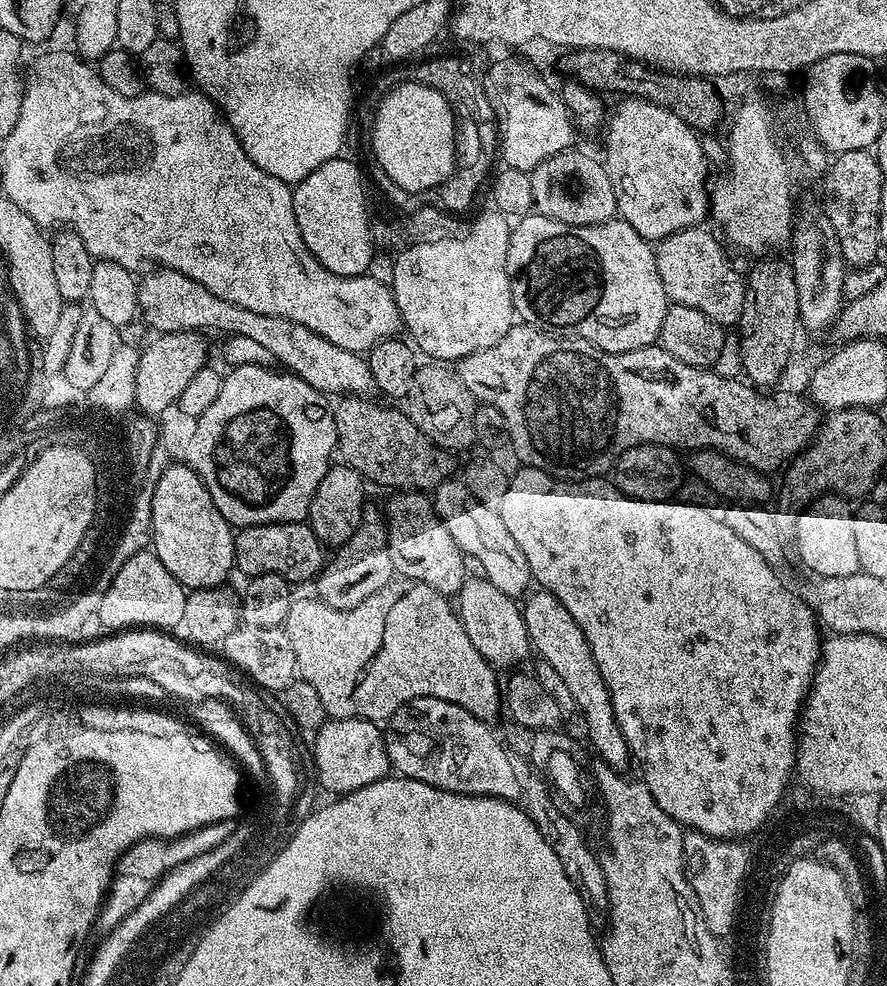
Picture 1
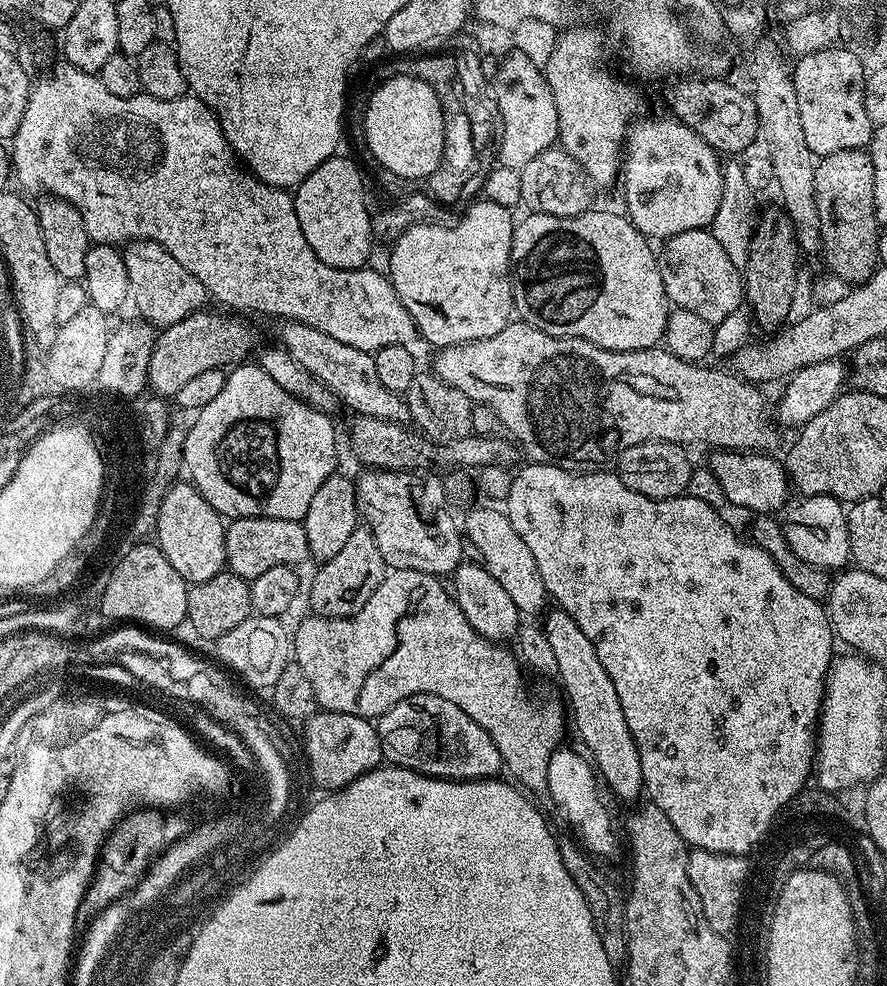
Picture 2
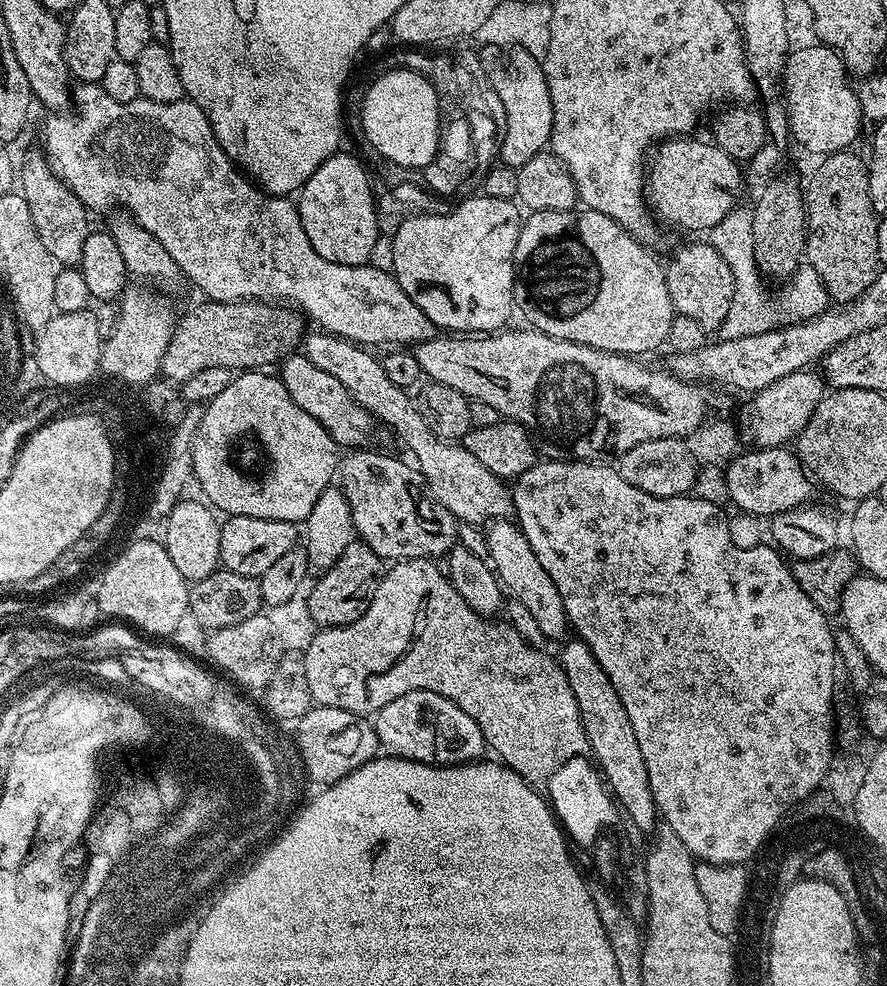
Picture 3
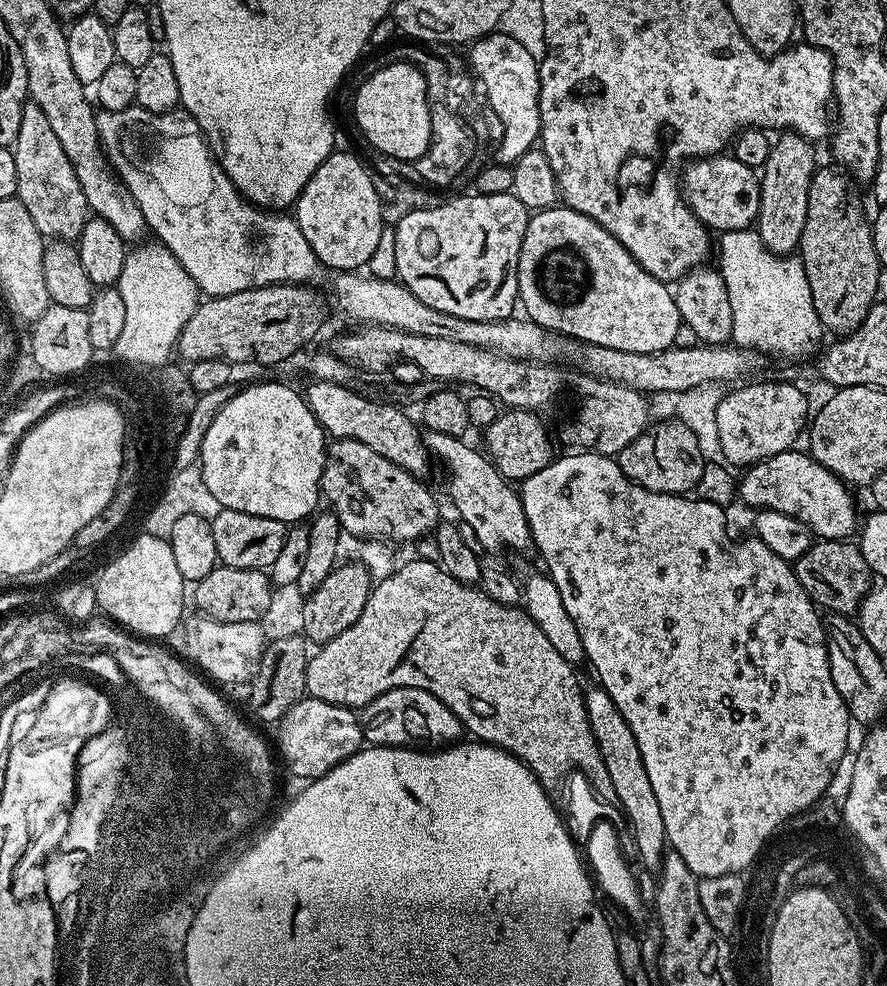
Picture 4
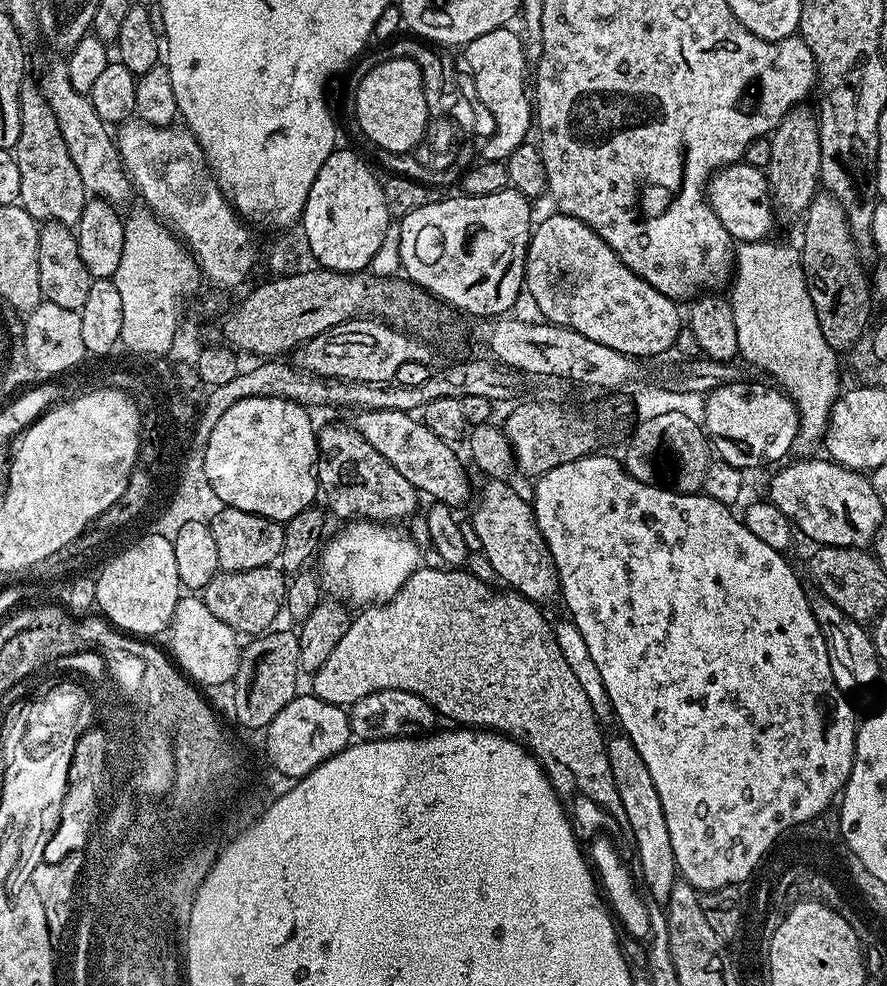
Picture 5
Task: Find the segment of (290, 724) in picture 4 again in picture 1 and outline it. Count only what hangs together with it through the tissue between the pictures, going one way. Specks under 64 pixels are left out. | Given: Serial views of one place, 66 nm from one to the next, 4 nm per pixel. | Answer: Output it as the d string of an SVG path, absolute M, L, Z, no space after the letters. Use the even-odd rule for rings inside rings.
M325 719L324 725L314 733L311 745L317 750L320 776L328 789L355 788L357 784L370 786L389 775L384 733L373 721Z

